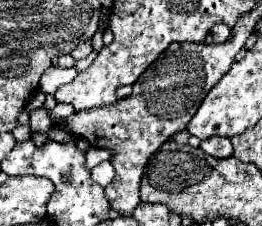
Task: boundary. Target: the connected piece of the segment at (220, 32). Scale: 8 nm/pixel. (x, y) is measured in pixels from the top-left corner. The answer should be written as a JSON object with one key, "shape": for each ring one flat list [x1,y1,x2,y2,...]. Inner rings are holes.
{"shape":[[217,24,217,26,213,26,211,28,211,32,209,32,209,36,205,38,205,42,215,42,215,44,221,44,221,42,225,42,227,38,229,38,229,32,231,32,231,28,229,26,225,26,225,24]]}

